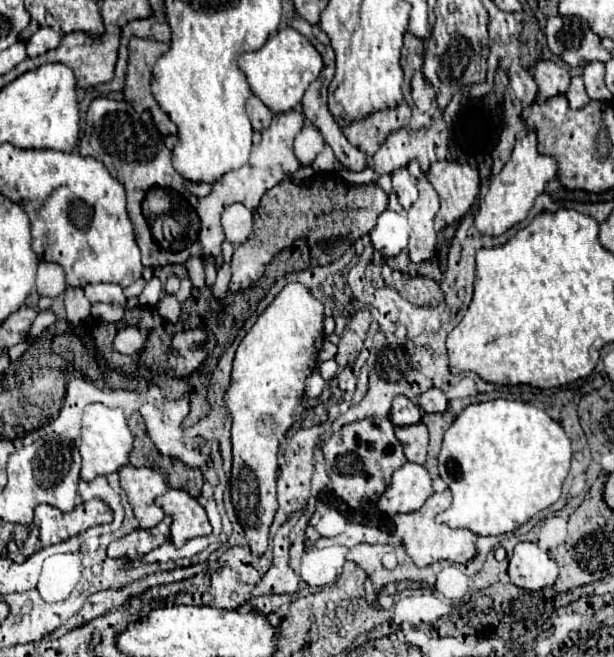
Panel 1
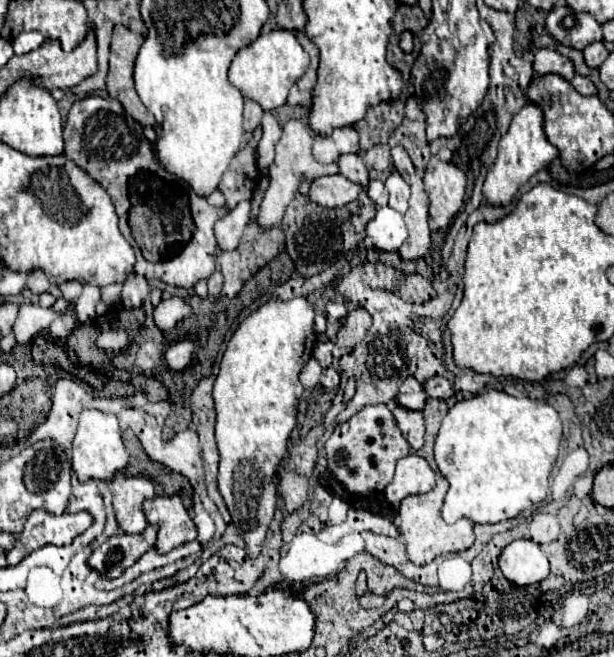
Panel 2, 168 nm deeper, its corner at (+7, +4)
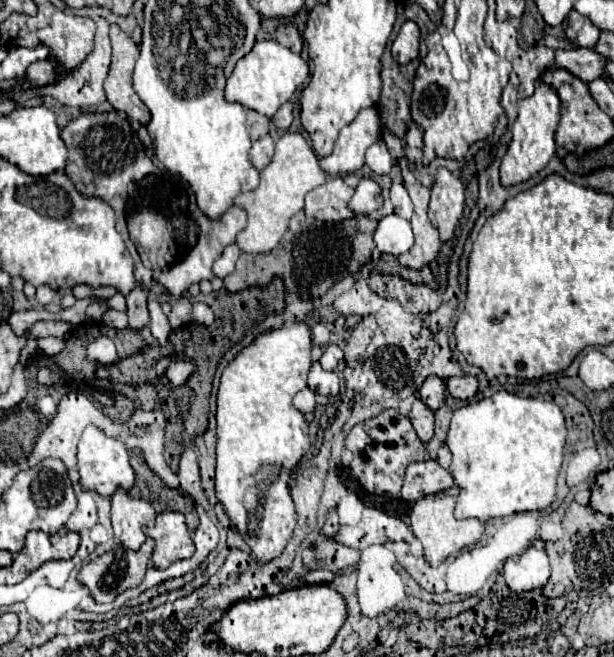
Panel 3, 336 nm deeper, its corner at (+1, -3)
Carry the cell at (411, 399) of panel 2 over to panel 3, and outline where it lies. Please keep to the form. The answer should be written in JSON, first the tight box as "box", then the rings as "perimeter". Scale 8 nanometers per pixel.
{"box":[419,374,447,410],"perimeter":[[[431,374],[431,376],[423,382],[423,386],[421,386],[421,390],[419,390],[419,396],[421,396],[421,400],[423,400],[431,410],[437,410],[437,408],[445,402],[445,392],[447,392],[445,380],[439,378],[439,376],[435,376],[435,374]]]}

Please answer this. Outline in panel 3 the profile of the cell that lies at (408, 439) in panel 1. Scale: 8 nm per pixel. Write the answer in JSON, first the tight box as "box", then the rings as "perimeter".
{"box":[409,398,433,444],"perimeter":[[[419,398],[411,406],[409,420],[413,422],[413,426],[415,426],[417,436],[421,438],[421,442],[427,444],[433,438],[433,412]]]}

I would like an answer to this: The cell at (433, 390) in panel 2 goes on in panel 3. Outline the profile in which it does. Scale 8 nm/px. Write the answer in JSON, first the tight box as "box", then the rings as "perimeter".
{"box":[447,376,479,400],"perimeter":[[[459,376],[459,378],[447,380],[447,392],[455,398],[461,398],[461,400],[473,398],[477,392],[477,386],[479,386],[477,376]]]}

